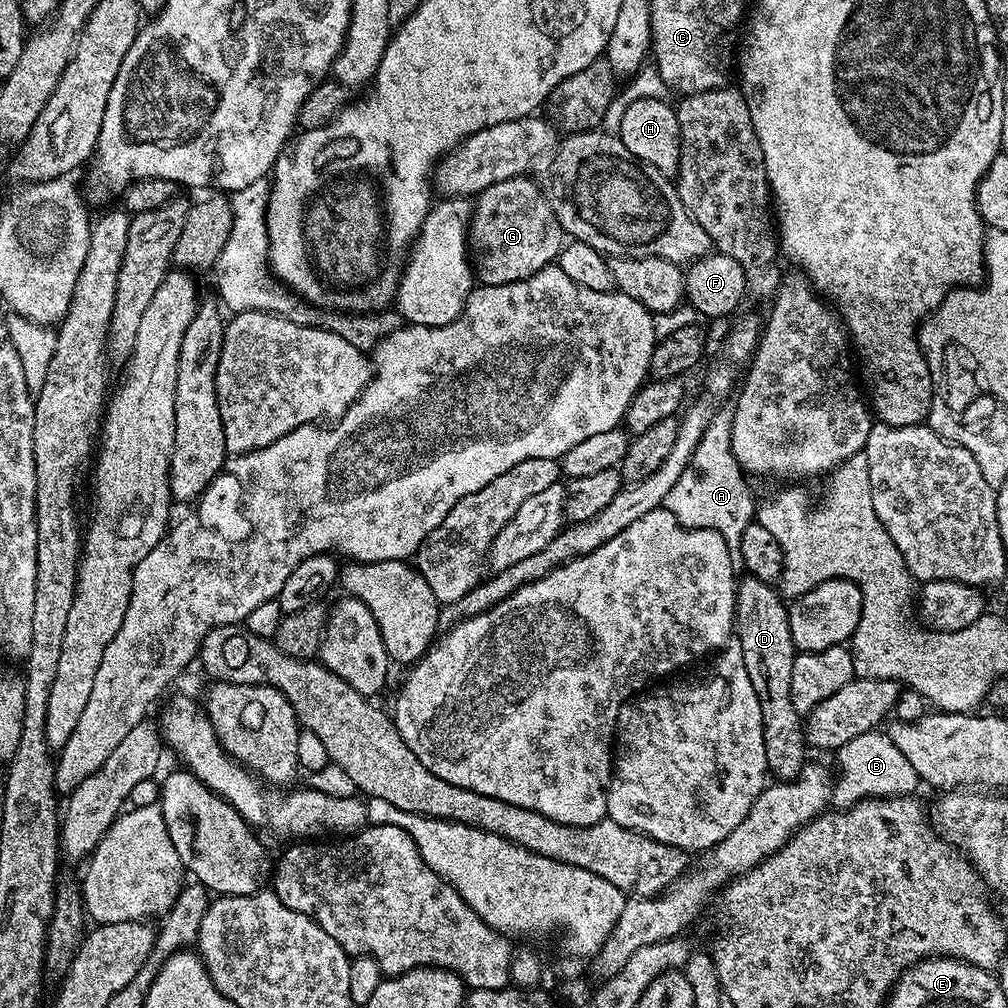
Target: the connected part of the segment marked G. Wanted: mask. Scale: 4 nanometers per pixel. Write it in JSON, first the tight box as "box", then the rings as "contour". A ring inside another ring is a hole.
{"box":[468,175,566,286],"contour":[[[522,175],[506,178],[506,182],[494,182],[494,186],[486,186],[486,190],[475,197],[472,218],[468,221],[468,250],[475,279],[481,285],[502,286],[530,278],[538,274],[538,270],[549,267],[565,246],[566,233],[544,197],[543,187],[528,179],[532,178]]]}

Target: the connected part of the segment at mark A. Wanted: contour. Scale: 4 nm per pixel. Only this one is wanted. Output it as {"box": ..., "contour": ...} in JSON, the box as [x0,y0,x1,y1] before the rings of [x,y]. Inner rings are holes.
{"box":[662,406,758,559],"contour":[[[724,406],[706,426],[689,468],[674,482],[662,506],[674,514],[684,528],[712,529],[720,533],[732,558],[739,559],[742,533],[754,522],[758,507],[756,497],[743,478],[746,479],[743,468],[732,454],[732,408]]]}

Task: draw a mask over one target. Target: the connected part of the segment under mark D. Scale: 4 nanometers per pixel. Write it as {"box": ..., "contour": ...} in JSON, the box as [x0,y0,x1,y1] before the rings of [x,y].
{"box":[734,575,806,781],"contour":[[[745,575],[736,585],[734,636],[742,646],[742,662],[746,662],[746,674],[750,674],[754,694],[758,694],[758,706],[762,706],[762,742],[766,748],[769,773],[777,781],[792,780],[806,763],[804,720],[802,714],[798,710],[794,710],[794,702],[790,702],[790,670],[794,670],[794,658],[798,653],[790,638],[787,607],[785,601],[782,602],[780,599],[782,599],[781,593],[773,585],[750,575]]]}

